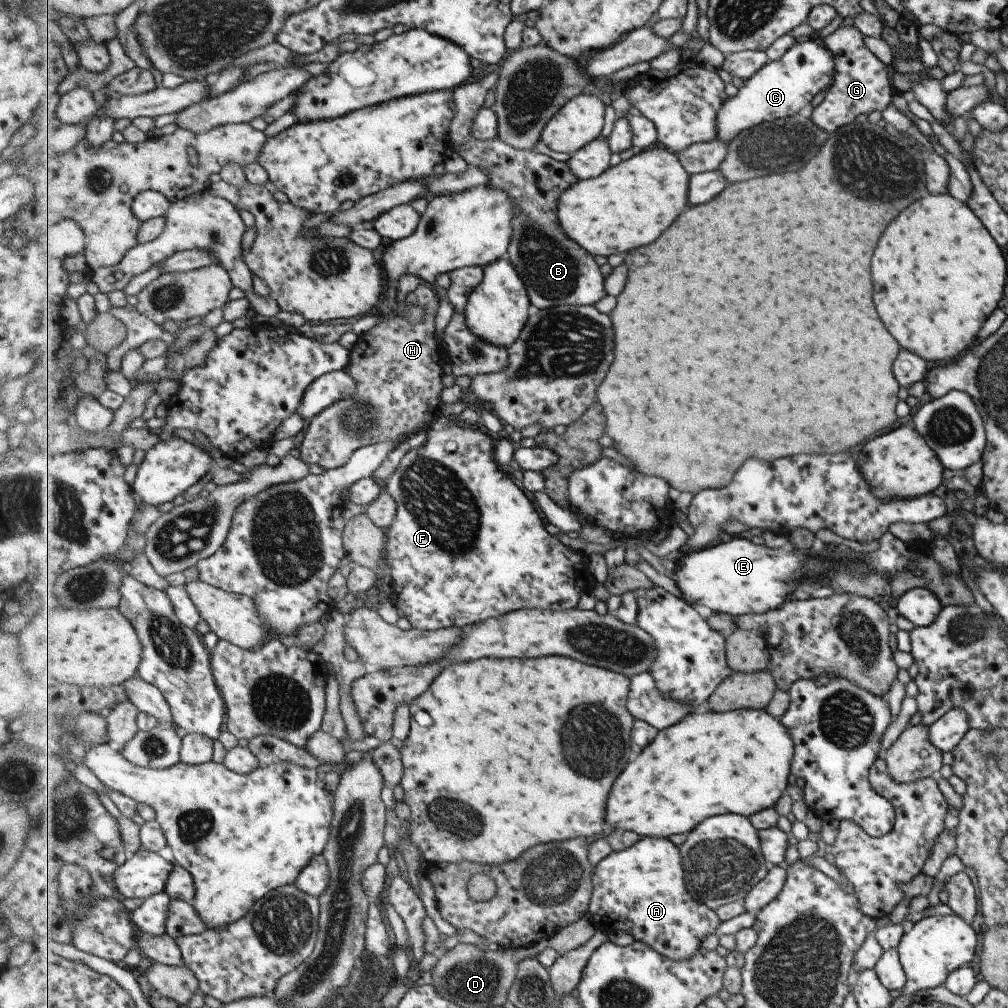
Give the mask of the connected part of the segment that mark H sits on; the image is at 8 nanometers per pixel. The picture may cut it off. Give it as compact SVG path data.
M425 282L411 293L406 300L428 310L427 318L420 323L413 324L403 317L389 318L379 322L366 333L361 333L352 352L352 359L345 369L357 380L356 391L352 397L345 397L332 404L328 409L320 412L310 420L304 439L300 445L301 459L307 464L317 464L324 471L344 467L355 451L369 445L376 445L385 441L403 442L409 434L427 431L434 422L442 416L442 392L444 391L444 373L442 362L441 340L435 336L435 352L433 352L433 334L435 332L435 318L439 310L439 297L435 288Z

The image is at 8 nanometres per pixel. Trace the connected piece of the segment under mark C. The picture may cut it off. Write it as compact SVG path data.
M799 39L796 44L788 50L788 53L781 60L770 61L761 70L758 70L750 79L738 89L736 95L729 97L719 114L719 126L716 128L718 138L726 142L729 146L737 134L743 133L750 128L766 122L775 122L777 119L787 119L799 114L803 109L809 109L809 101L817 92L824 92L833 84L835 76L835 58L818 39Z

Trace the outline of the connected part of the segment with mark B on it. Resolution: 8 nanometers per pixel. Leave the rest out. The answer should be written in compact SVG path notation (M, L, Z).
M471 136L459 150L468 166L473 165L488 173L489 180L486 185L489 188L504 189L519 205L512 220L512 243L509 245L506 257L516 266L516 271L524 281L532 304L539 309L548 309L561 305L593 305L601 298L605 298L607 296L607 292L605 292L607 277L601 274L601 268L597 266L593 255L565 232L558 217L560 198L569 187L579 182L579 178L572 168L566 162L554 160L551 156L533 150L519 150L510 147L499 138L482 141Z

